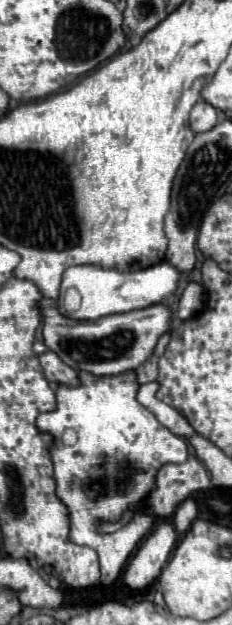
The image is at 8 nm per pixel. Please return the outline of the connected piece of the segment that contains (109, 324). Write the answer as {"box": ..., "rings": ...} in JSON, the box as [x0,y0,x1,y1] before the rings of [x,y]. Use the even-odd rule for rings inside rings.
{"box":[42,300,170,376],"rings":[[[42,300],[44,314],[44,344],[48,350],[58,354],[58,358],[74,370],[88,372],[94,376],[116,376],[134,370],[152,354],[160,334],[170,330],[170,310],[164,304],[152,304],[142,310],[132,310],[124,314],[102,316],[98,320],[70,320],[58,312],[54,300]]]}

